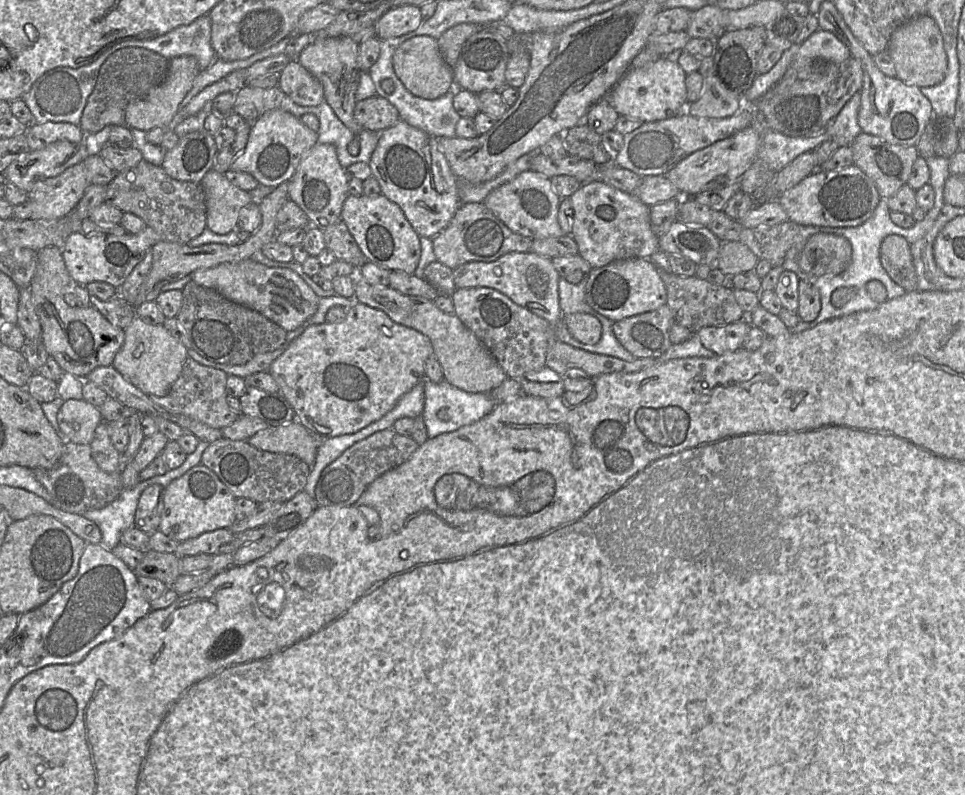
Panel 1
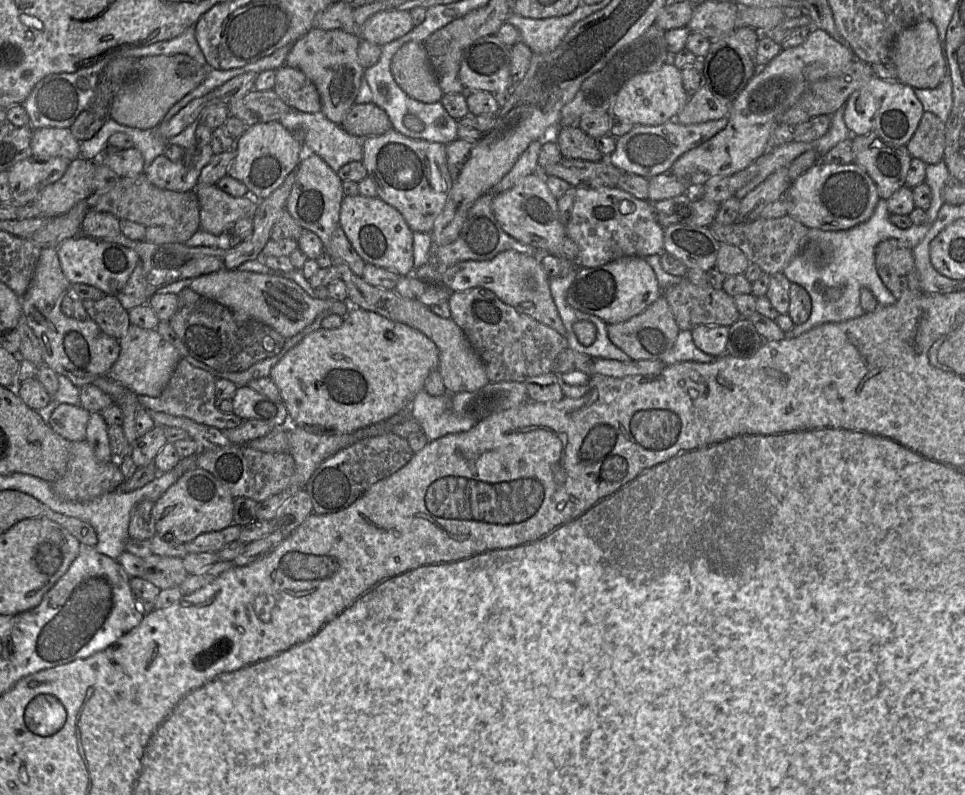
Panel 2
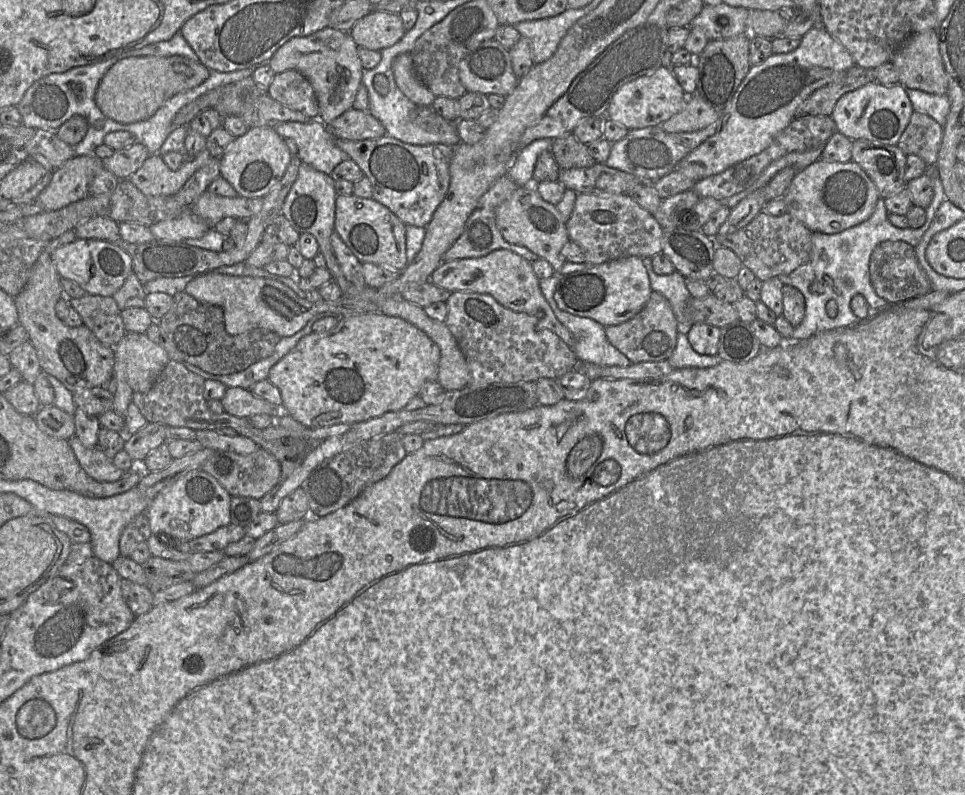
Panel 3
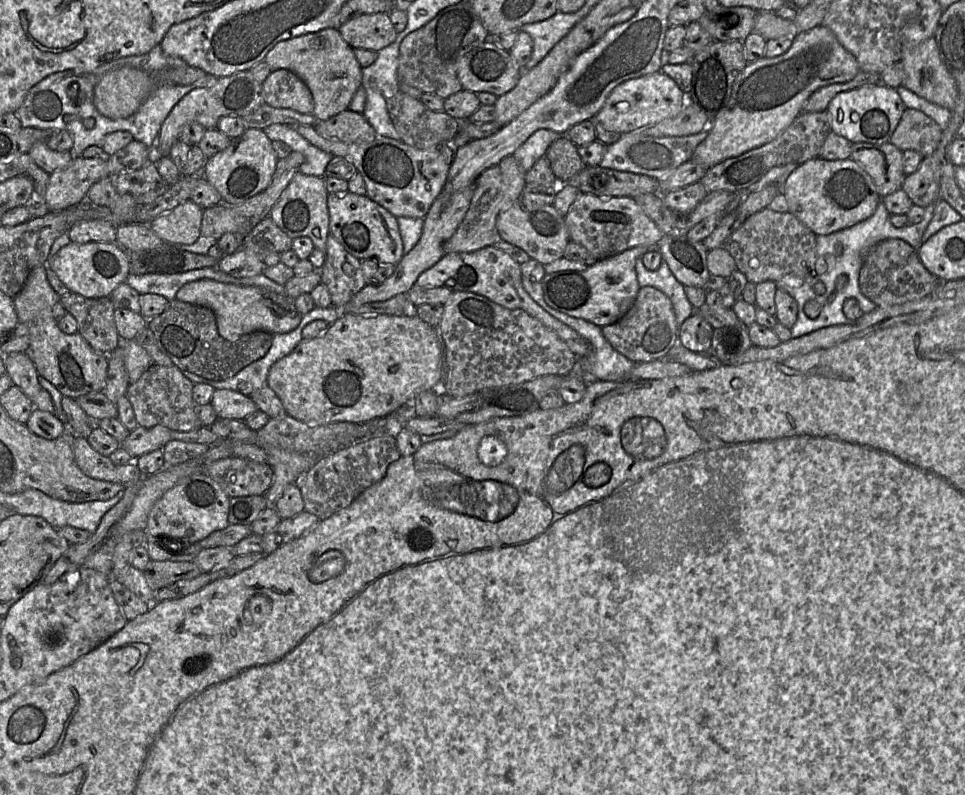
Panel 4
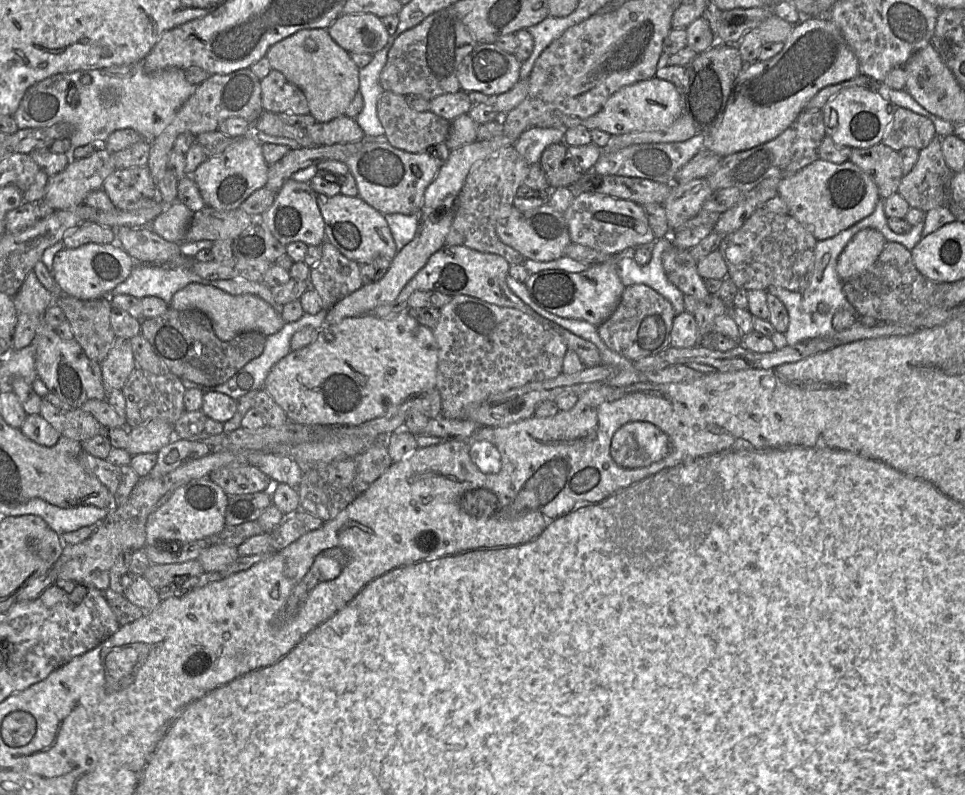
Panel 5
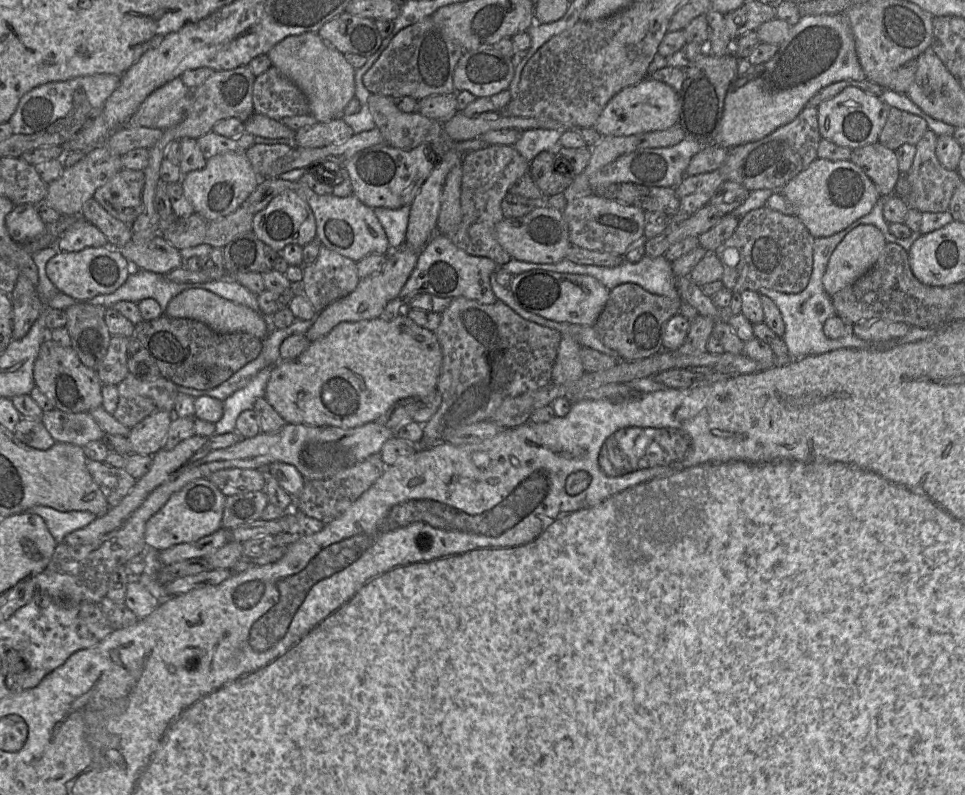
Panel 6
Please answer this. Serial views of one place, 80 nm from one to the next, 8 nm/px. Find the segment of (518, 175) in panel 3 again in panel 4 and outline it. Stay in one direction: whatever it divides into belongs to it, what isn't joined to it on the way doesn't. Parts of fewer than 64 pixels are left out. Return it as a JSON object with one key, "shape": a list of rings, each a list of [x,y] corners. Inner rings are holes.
{"shape":[[[538,130],[515,151],[513,156],[526,173],[533,167],[538,159],[546,155],[551,144],[561,136],[563,135],[551,130]]]}

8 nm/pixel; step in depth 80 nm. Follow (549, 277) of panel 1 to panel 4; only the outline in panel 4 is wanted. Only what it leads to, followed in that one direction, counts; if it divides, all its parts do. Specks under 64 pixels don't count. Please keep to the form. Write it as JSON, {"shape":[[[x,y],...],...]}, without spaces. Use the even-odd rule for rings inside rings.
{"shape":[[[486,247],[474,252],[446,253],[435,265],[424,271],[415,285],[420,287],[442,287],[452,292],[470,292],[488,298],[511,310],[521,309],[555,332],[579,358],[591,352],[591,345],[575,330],[546,312],[523,287],[521,264],[502,250]]]}

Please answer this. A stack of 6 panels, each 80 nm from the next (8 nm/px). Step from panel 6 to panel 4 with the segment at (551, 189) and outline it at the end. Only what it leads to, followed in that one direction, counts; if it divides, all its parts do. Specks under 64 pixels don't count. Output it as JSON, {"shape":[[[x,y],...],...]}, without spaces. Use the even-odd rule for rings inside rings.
{"shape":[[[567,136],[554,141],[545,156],[559,184],[568,183],[574,175],[587,167],[578,153],[578,146]]]}

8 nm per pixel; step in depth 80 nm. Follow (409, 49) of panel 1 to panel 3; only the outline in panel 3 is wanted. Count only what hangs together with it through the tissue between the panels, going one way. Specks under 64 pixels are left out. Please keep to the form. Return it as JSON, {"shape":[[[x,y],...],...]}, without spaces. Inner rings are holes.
{"shape":[[[410,52],[395,57],[392,63],[394,79],[399,90],[418,107],[431,107],[435,96],[416,75]]]}

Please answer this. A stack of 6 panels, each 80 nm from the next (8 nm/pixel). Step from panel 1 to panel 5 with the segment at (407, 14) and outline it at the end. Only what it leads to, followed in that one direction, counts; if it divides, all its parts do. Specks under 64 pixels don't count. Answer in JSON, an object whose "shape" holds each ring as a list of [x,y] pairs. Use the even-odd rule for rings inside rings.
{"shape":[[[342,14],[327,30],[348,53],[374,55],[390,37],[381,18],[373,14]]]}

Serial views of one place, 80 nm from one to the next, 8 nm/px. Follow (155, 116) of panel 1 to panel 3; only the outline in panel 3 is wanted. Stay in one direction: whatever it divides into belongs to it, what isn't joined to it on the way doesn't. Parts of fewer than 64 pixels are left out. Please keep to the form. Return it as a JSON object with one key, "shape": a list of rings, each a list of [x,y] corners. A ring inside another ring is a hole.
{"shape":[[[180,55],[143,58],[122,56],[105,69],[97,85],[95,99],[89,99],[74,115],[85,117],[88,124],[96,129],[103,126],[102,115],[123,124],[143,121],[154,115],[175,94],[201,84],[209,73],[209,69],[198,60]]]}

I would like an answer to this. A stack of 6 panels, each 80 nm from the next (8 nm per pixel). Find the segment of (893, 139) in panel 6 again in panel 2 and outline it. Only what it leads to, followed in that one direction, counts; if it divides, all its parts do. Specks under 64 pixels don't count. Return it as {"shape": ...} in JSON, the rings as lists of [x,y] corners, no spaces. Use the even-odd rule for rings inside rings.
{"shape":[[[924,111],[906,148],[912,158],[918,158],[927,165],[939,163],[944,158],[945,123],[933,113]]]}

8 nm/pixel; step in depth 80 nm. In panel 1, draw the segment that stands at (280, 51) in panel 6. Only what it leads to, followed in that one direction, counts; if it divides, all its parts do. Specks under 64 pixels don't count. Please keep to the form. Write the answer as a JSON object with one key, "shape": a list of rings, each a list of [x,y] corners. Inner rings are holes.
{"shape":[[[316,37],[304,47],[297,57],[297,61],[310,72],[323,87],[324,101],[333,109],[336,116],[354,134],[365,130],[354,118],[356,105],[356,91],[359,86],[361,69],[358,66],[357,44],[350,37]]]}

